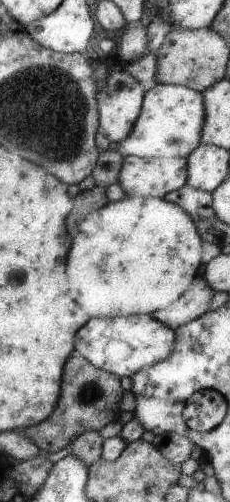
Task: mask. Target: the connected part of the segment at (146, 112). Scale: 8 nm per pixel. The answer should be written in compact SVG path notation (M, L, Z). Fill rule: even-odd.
M157 84L145 94L133 133L120 143L119 150L124 156L145 159L188 158L202 144L207 120L204 93L183 85Z

